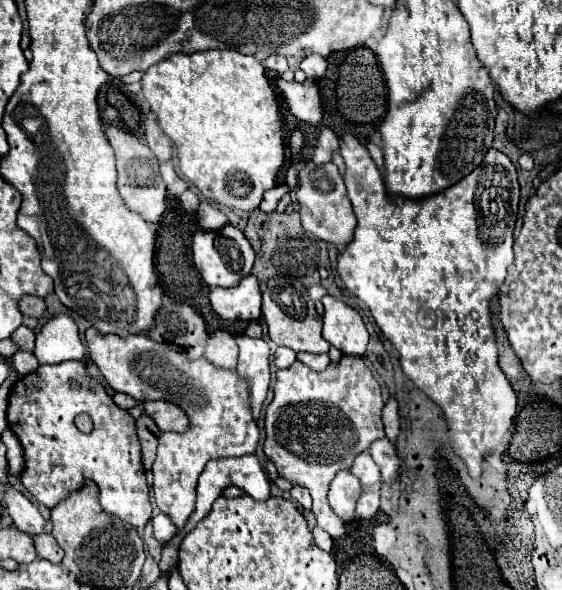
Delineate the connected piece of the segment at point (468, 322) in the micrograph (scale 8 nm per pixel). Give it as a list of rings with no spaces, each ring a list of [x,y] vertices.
[[[344,136],[340,140],[340,154],[346,162],[346,188],[348,188],[348,198],[354,206],[354,214],[358,218],[356,224],[356,232],[354,232],[354,240],[346,246],[346,250],[338,256],[338,272],[342,282],[346,284],[346,288],[358,296],[372,312],[376,324],[380,326],[380,330],[384,332],[384,336],[392,342],[392,346],[398,350],[400,354],[400,364],[404,374],[434,402],[440,406],[444,420],[448,424],[448,432],[450,432],[450,446],[454,450],[454,454],[466,464],[468,474],[472,478],[478,478],[482,474],[482,462],[488,454],[492,454],[496,448],[503,444],[503,438],[506,438],[506,432],[513,430],[514,418],[516,418],[516,392],[510,386],[510,382],[506,380],[504,372],[498,366],[498,346],[496,346],[496,334],[492,328],[492,318],[490,318],[490,300],[498,294],[504,278],[506,278],[506,268],[514,262],[514,252],[512,252],[512,234],[514,234],[514,222],[516,222],[516,212],[518,212],[518,180],[516,180],[516,166],[510,162],[510,158],[506,154],[502,154],[496,148],[490,148],[486,152],[484,162],[472,170],[470,176],[462,178],[458,184],[450,186],[448,190],[436,194],[436,196],[428,196],[422,200],[408,200],[402,196],[392,196],[386,198],[386,188],[384,188],[384,180],[382,174],[378,172],[376,164],[372,162],[368,150],[358,142],[358,138],[354,136]]]

